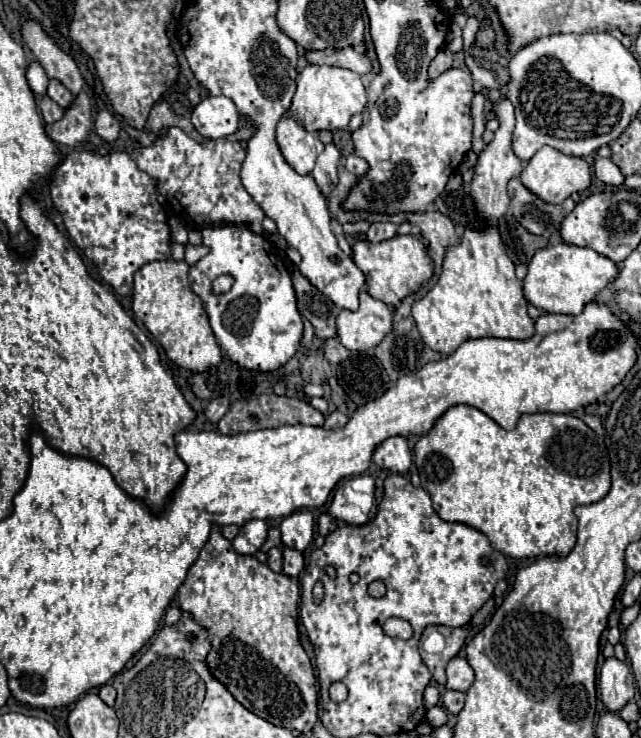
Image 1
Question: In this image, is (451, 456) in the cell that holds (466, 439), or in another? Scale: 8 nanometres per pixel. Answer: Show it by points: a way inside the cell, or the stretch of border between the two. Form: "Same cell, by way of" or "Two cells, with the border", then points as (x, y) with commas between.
Same cell, by way of (455, 446)

